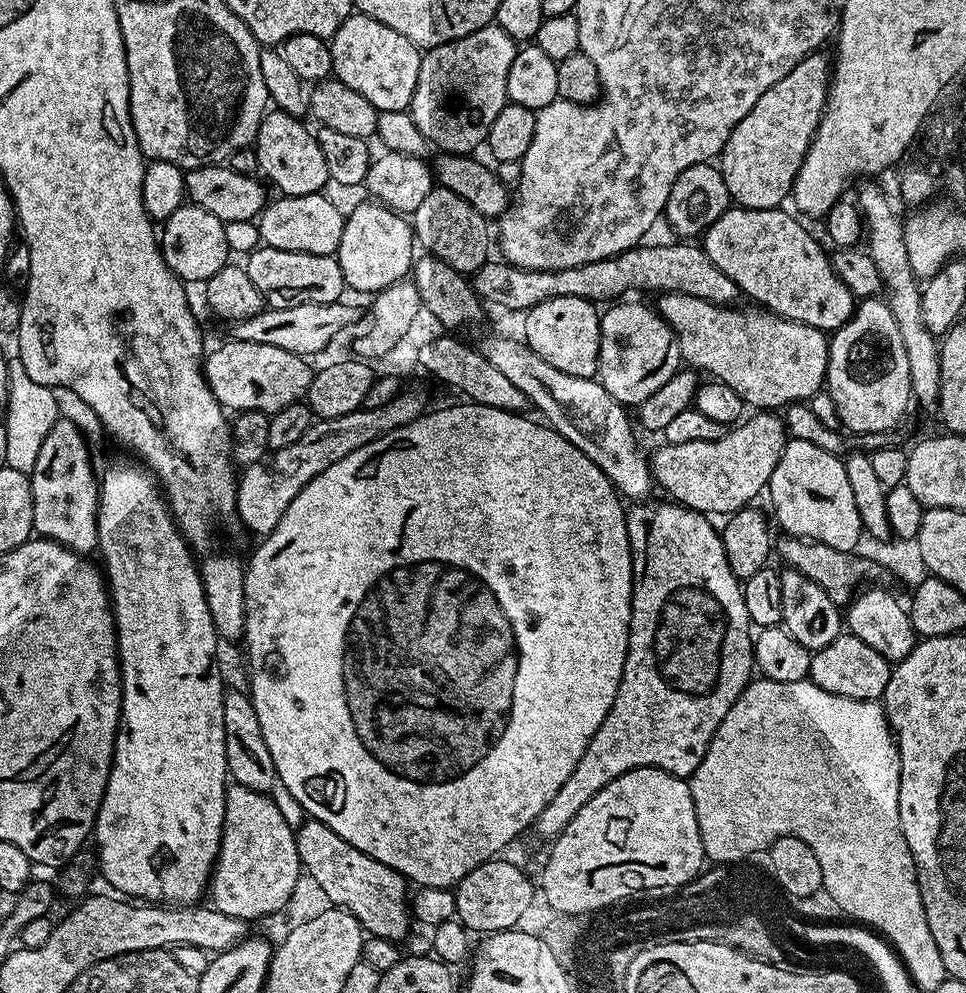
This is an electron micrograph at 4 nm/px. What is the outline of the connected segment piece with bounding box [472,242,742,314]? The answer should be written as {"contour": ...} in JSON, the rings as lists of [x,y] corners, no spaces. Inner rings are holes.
{"contour":[[[676,242],[680,244],[652,244],[649,248],[637,246],[619,252],[598,262],[590,262],[586,266],[574,266],[570,270],[530,270],[516,268],[514,265],[497,260],[489,260],[472,276],[472,285],[476,295],[508,312],[523,314],[528,309],[542,302],[550,302],[550,298],[582,298],[593,302],[600,300],[615,301],[624,298],[627,292],[677,292],[694,298],[702,298],[711,304],[732,306],[741,299],[740,287],[710,262],[703,247],[696,242]]]}

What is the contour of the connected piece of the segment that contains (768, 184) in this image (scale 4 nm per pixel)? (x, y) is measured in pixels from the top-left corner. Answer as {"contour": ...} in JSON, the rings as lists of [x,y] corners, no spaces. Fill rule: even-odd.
{"contour":[[[823,51],[811,52],[808,57],[798,62],[782,82],[774,82],[758,102],[754,102],[754,110],[742,118],[734,126],[726,146],[720,151],[718,167],[726,182],[729,197],[741,208],[778,208],[792,195],[792,187],[798,178],[802,162],[812,144],[824,107],[828,101],[828,86],[830,83],[830,60],[824,57]]]}

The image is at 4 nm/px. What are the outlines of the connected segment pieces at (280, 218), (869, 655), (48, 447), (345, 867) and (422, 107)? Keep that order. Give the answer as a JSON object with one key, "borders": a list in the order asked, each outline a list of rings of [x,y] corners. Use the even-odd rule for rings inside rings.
{"borders":[[[[325,193],[280,196],[265,205],[257,217],[261,241],[270,248],[294,250],[295,253],[335,255],[342,240],[345,213]]],[[[842,634],[838,638],[834,638],[834,642],[830,642],[830,646],[818,648],[812,652],[808,675],[812,683],[835,696],[854,698],[855,700],[880,700],[886,690],[886,682],[890,682],[892,670],[893,665],[890,661],[882,658],[882,654],[878,654],[878,650],[866,646],[866,642],[862,642],[862,638],[851,634]]],[[[61,418],[54,422],[54,426],[50,426],[50,434],[46,434],[46,439],[38,450],[38,458],[34,461],[30,490],[34,498],[34,532],[37,537],[58,542],[72,552],[92,554],[88,552],[97,551],[100,542],[96,521],[100,509],[100,482],[98,472],[92,469],[92,452],[74,421]]],[[[305,819],[295,833],[301,869],[326,890],[332,906],[345,908],[354,914],[368,936],[403,941],[410,921],[410,891],[405,877],[370,858],[370,854],[362,854],[362,850],[350,846],[350,842],[334,834],[334,830],[320,820]]],[[[493,22],[462,38],[429,48],[421,55],[418,84],[414,86],[410,115],[429,145],[441,152],[472,154],[479,144],[481,147],[487,141],[490,126],[494,126],[494,118],[498,118],[505,104],[509,103],[506,74],[510,74],[510,62],[514,62],[517,51],[517,41],[512,40],[506,30]]]]}

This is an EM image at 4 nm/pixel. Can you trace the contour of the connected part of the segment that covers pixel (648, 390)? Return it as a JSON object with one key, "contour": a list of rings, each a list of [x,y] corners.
{"contour":[[[616,302],[600,318],[600,385],[625,406],[639,406],[681,371],[680,344],[655,307]]]}

